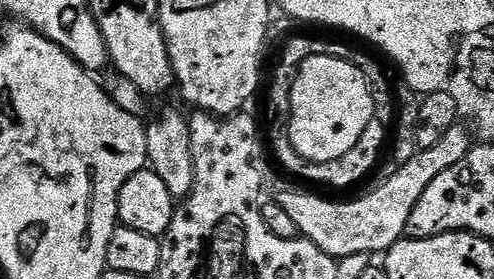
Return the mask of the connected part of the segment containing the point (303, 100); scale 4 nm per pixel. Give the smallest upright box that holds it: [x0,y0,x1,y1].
[287,55,377,163]

